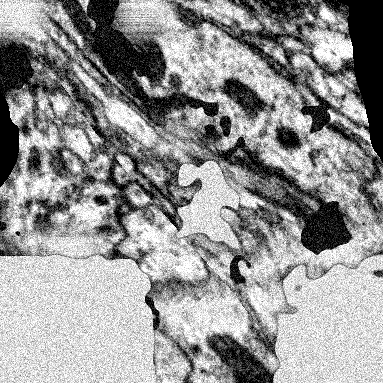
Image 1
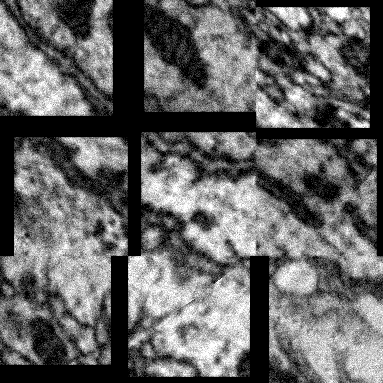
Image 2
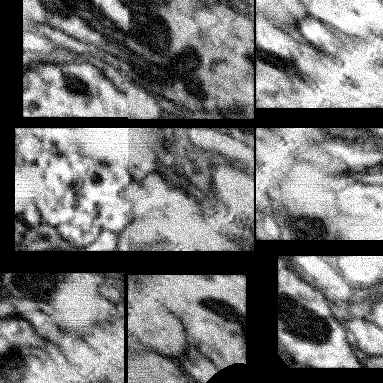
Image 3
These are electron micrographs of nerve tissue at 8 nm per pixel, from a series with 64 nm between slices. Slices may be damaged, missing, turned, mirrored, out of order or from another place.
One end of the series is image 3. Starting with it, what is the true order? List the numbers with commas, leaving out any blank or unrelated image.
3, 1, 2

